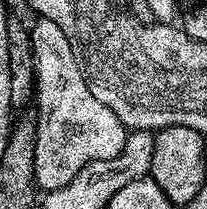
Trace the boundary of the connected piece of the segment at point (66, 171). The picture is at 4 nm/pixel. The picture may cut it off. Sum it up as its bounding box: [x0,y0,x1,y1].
[31,18,129,193]

